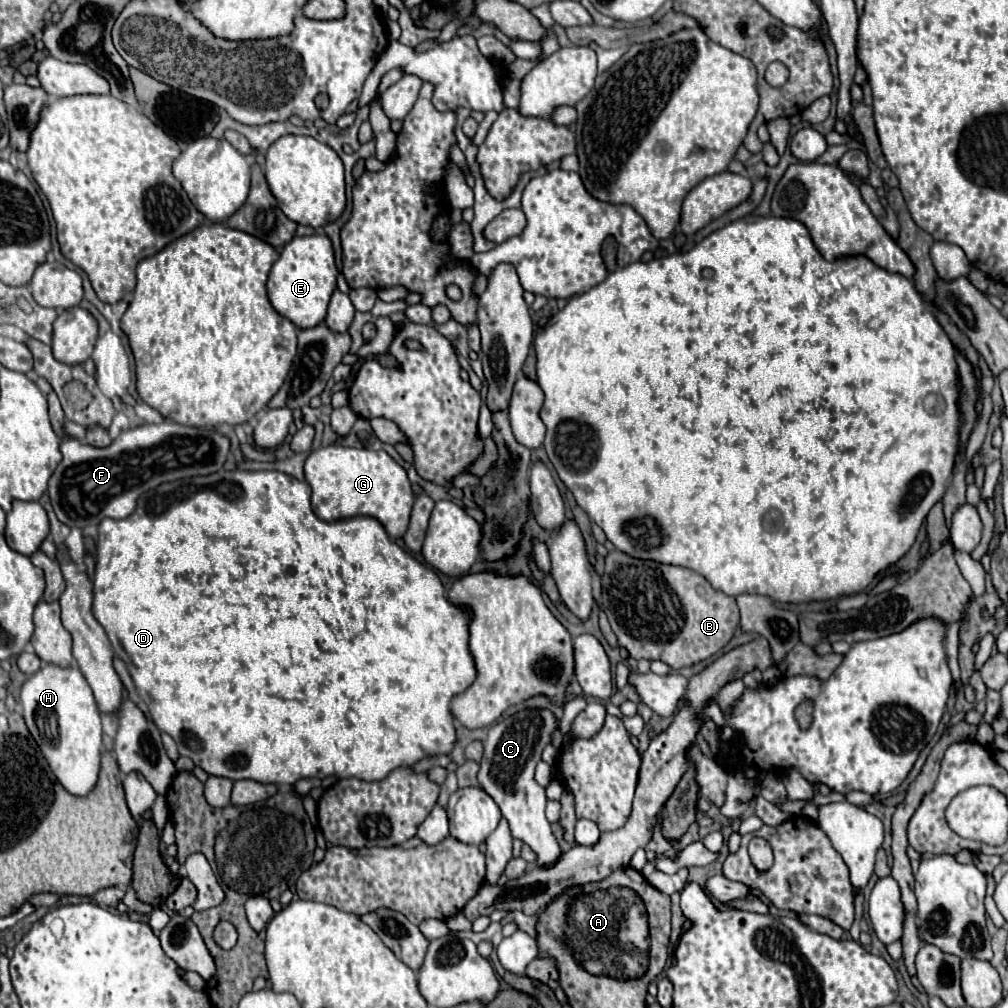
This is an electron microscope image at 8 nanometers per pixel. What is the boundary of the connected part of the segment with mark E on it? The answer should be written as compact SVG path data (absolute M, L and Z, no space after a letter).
M317 233L317 235L311 235L311 237L293 237L281 249L279 259L271 267L269 281L267 281L267 295L269 295L269 301L271 301L273 309L279 315L289 319L299 329L309 329L309 327L315 327L315 325L323 323L323 319L327 315L329 297L335 291L335 287L337 287L335 281L337 281L337 267L335 267L335 257L333 257L333 249L331 249L329 237L323 235L323 233Z

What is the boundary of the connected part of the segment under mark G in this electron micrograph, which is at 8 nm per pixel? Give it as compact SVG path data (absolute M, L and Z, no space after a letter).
M327 445L311 451L305 459L305 481L311 487L311 505L319 519L339 521L357 515L377 519L391 539L405 535L415 495L401 465L385 451Z

